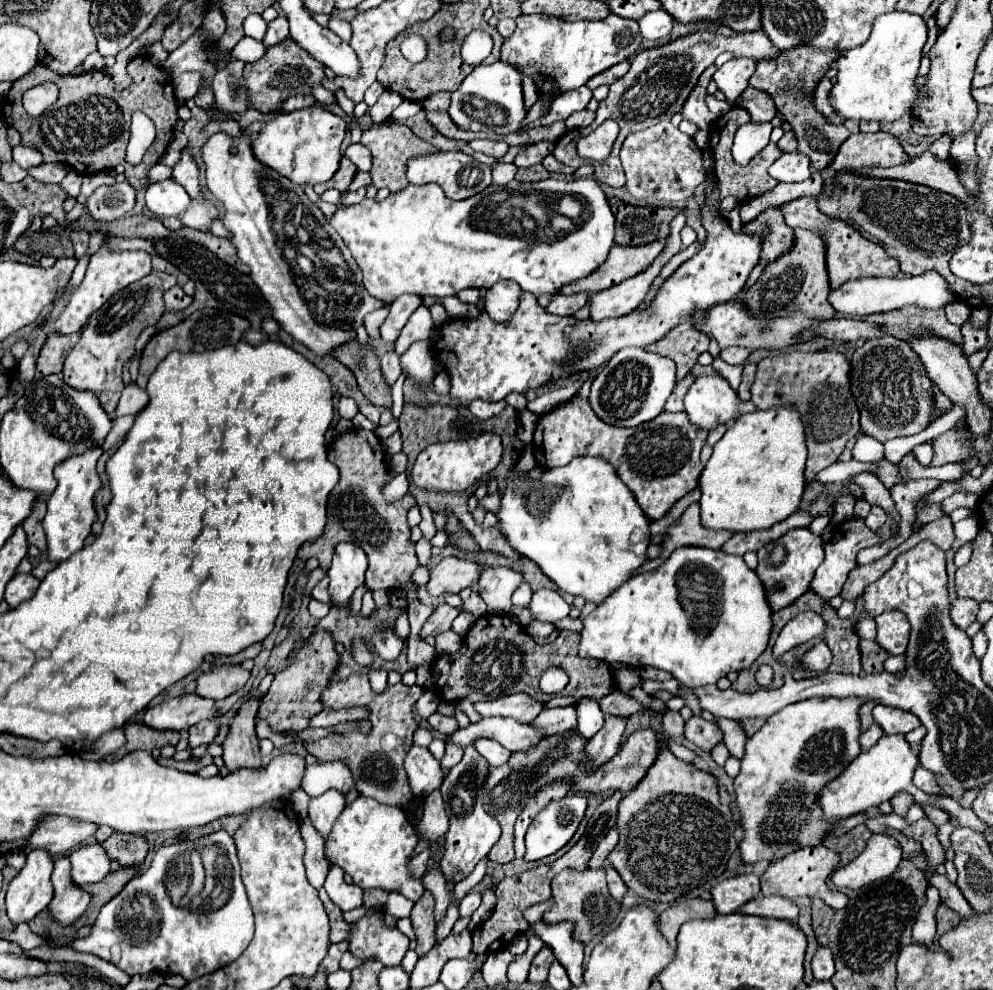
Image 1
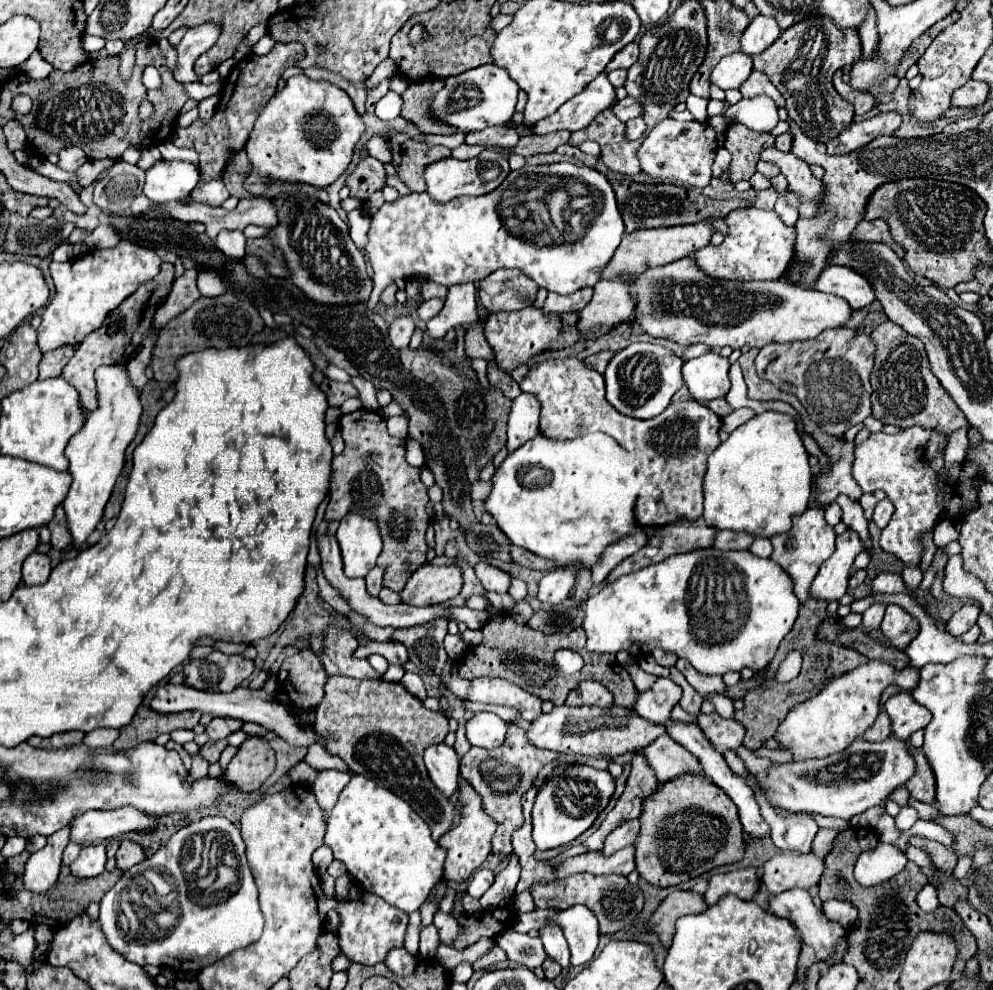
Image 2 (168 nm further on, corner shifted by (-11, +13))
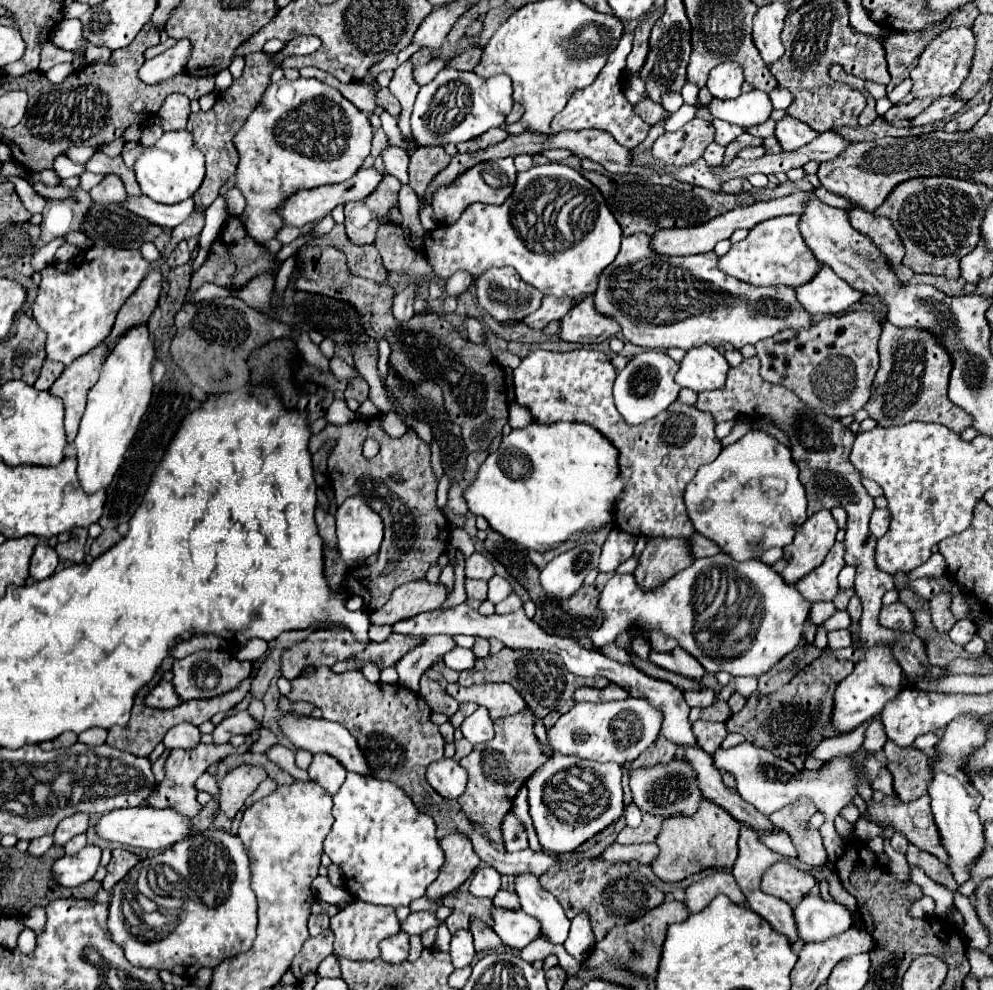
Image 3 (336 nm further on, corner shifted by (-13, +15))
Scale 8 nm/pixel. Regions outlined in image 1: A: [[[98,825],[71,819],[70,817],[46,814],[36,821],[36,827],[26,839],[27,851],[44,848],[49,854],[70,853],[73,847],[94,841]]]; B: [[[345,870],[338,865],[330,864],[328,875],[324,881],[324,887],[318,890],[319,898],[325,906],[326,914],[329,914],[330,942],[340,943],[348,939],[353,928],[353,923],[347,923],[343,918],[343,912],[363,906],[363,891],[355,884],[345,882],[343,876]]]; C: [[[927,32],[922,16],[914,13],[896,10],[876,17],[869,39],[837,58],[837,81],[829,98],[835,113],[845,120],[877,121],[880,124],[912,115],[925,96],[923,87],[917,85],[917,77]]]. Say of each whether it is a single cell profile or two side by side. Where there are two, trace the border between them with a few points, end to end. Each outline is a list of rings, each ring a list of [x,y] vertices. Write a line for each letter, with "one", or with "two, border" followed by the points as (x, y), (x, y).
A: one
B: two, border (324, 887), (328, 896), (342, 910)
C: one

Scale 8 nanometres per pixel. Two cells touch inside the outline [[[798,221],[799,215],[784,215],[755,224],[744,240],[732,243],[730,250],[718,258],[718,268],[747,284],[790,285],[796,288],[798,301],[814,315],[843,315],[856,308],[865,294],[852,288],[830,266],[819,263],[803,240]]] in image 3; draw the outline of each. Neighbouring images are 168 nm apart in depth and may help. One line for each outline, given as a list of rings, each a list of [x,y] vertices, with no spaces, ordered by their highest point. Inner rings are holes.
[[[784,215],[755,224],[744,240],[732,243],[730,250],[727,250],[726,254],[718,258],[718,268],[728,276],[752,285],[771,286],[784,284],[797,288],[797,286],[806,284],[815,276],[821,264],[814,257],[814,253],[810,251],[810,247],[804,242],[801,232],[799,232],[798,221],[799,215]]]
[[[826,264],[821,265],[809,282],[797,286],[796,293],[798,301],[814,315],[843,315],[856,308],[865,295],[852,288]]]

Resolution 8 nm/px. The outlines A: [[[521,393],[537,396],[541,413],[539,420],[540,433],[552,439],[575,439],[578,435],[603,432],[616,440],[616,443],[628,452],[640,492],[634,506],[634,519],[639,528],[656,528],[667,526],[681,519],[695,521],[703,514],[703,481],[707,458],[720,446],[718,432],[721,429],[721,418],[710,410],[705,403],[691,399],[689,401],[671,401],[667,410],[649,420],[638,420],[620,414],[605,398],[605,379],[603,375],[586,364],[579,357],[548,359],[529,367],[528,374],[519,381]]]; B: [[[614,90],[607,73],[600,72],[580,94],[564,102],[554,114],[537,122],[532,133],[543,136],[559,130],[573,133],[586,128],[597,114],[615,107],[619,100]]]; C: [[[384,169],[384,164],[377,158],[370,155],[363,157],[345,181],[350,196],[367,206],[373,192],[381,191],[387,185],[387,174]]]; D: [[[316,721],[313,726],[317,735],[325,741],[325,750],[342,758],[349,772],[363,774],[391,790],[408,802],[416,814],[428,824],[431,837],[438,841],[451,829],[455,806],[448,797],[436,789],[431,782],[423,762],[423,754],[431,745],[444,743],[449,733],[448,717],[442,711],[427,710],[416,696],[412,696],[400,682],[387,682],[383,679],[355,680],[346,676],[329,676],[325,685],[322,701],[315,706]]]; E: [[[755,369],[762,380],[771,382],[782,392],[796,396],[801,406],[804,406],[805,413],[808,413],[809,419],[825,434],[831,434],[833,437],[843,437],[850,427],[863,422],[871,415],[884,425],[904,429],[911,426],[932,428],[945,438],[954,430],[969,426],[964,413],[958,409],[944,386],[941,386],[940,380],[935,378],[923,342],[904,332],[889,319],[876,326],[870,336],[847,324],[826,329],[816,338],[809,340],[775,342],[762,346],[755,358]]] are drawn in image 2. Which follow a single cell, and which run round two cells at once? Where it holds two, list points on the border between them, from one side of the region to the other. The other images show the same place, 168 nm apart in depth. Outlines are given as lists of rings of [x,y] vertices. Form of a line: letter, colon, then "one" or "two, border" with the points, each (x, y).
A: one
B: one
C: one
D: one
E: two, border (871, 335), (874, 344), (874, 361), (870, 373), (871, 414)

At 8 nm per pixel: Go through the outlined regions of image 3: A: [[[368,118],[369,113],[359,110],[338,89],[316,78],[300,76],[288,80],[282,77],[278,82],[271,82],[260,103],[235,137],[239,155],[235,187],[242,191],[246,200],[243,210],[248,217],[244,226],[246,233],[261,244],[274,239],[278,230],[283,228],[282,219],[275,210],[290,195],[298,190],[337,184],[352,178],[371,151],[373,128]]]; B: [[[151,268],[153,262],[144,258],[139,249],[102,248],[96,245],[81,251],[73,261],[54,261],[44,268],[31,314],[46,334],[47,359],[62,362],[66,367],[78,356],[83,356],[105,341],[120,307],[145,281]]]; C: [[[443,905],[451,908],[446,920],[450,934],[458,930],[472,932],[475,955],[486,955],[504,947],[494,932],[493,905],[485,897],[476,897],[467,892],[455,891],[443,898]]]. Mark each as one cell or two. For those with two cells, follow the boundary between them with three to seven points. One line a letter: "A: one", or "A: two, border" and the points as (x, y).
A: one
B: one
C: two, border (492, 929), (480, 920), (474, 919), (470, 923), (469, 931)

